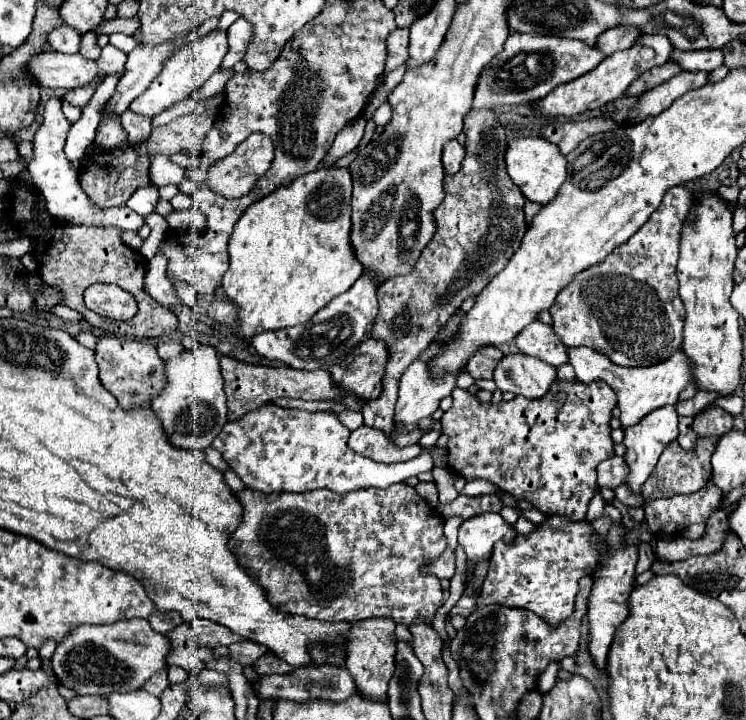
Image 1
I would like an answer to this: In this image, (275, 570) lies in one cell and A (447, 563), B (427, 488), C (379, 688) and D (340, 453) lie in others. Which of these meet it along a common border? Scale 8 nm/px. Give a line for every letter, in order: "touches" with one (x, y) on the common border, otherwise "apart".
A: touches (437, 555)
B: touches (424, 498)
C: touches (375, 617)
D: touches (324, 488)

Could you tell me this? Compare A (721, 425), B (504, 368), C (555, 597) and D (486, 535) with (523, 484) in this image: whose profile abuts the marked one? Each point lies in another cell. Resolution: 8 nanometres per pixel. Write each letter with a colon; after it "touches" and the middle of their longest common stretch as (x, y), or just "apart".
A: apart
B: touches (536, 398)
C: touches (566, 517)
D: apart

